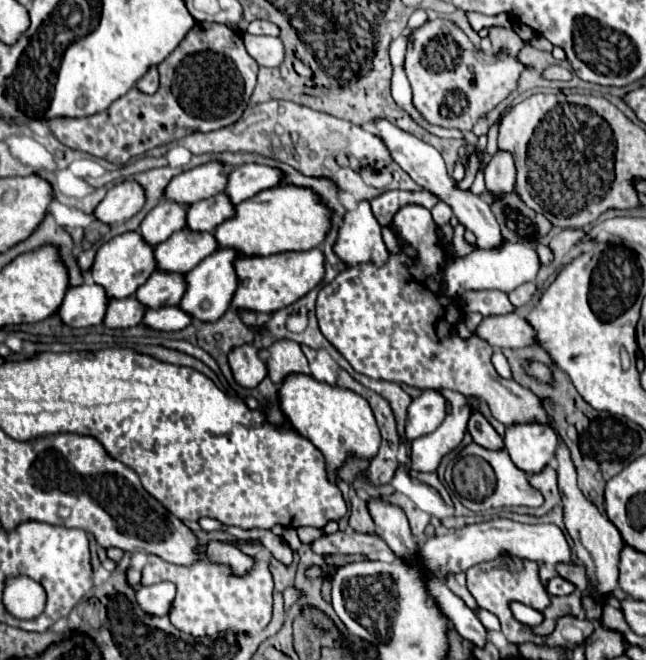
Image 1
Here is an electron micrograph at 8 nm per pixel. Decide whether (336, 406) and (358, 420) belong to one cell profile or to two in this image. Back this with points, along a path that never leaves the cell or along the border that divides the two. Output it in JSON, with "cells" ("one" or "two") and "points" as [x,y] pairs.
{"cells":"one","points":[[344,417]]}

